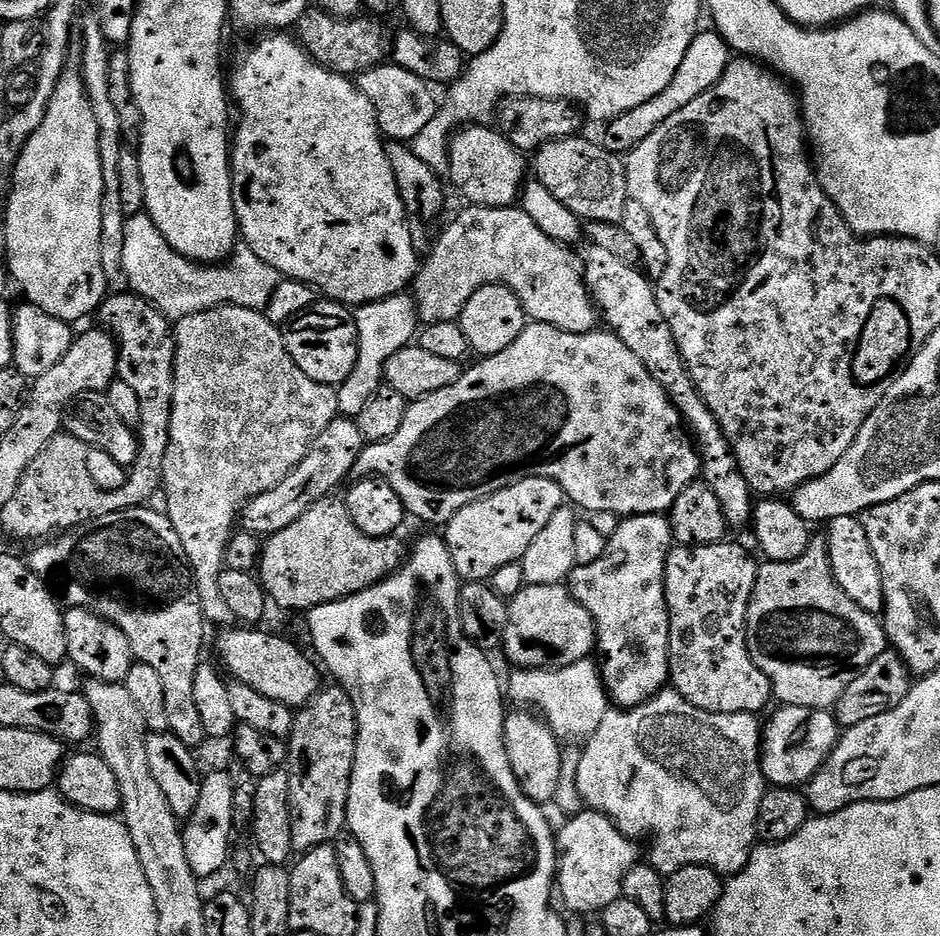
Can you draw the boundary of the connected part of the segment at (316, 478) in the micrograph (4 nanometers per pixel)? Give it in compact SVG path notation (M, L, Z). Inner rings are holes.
M339 415L310 446L306 458L278 482L270 490L258 494L242 513L242 528L246 532L254 532L262 538L278 534L278 530L286 530L286 526L298 522L314 502L331 497L332 492L344 479L352 476L352 467L358 462L366 441L362 438L362 430L358 430L355 419Z

